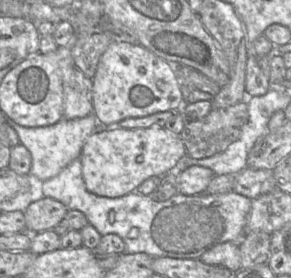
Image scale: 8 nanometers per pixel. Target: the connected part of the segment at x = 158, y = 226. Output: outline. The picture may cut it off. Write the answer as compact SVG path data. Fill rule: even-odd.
M80 158L58 175L37 183L38 196L57 199L69 210L82 211L100 234L115 233L125 242L128 254L145 253L153 258L200 259L215 246L238 242L246 234L246 221L252 200L234 191L221 194L183 195L177 193L162 202L135 191L121 197L106 197L90 192L85 184Z

